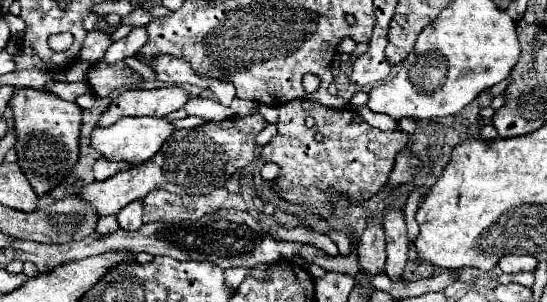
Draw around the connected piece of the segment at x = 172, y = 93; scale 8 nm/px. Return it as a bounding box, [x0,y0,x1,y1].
[99,86,187,126]

